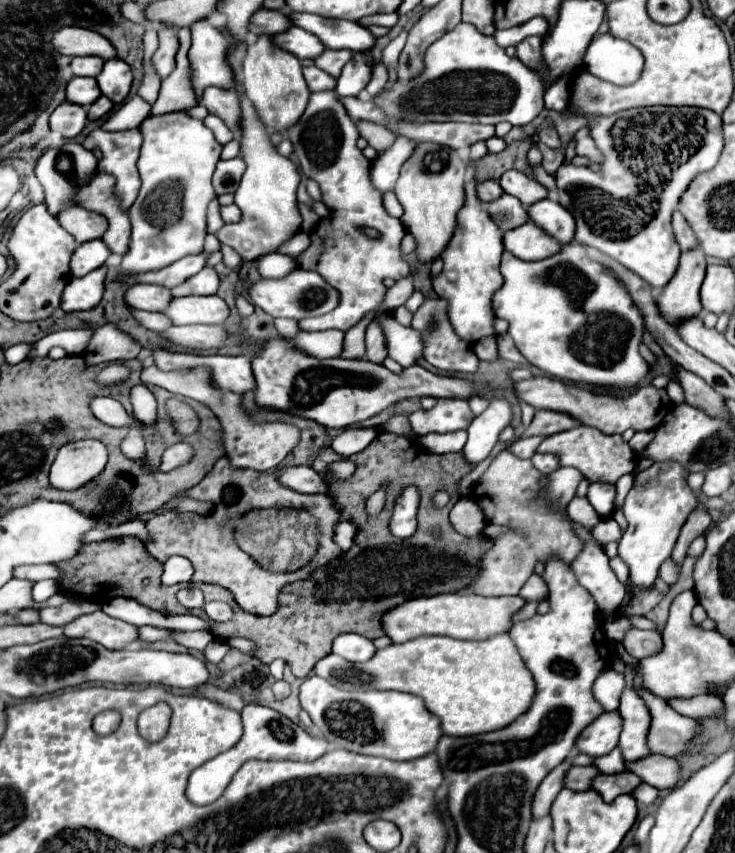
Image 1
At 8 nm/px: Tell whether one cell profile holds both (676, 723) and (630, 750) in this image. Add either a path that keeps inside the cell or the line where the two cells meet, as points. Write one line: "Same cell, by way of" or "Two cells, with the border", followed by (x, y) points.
Two cells, with the border (636, 689), (638, 696), (645, 702), (645, 705), (648, 707), (651, 716), (651, 724), (647, 735), (647, 747), (650, 749), (651, 753)

